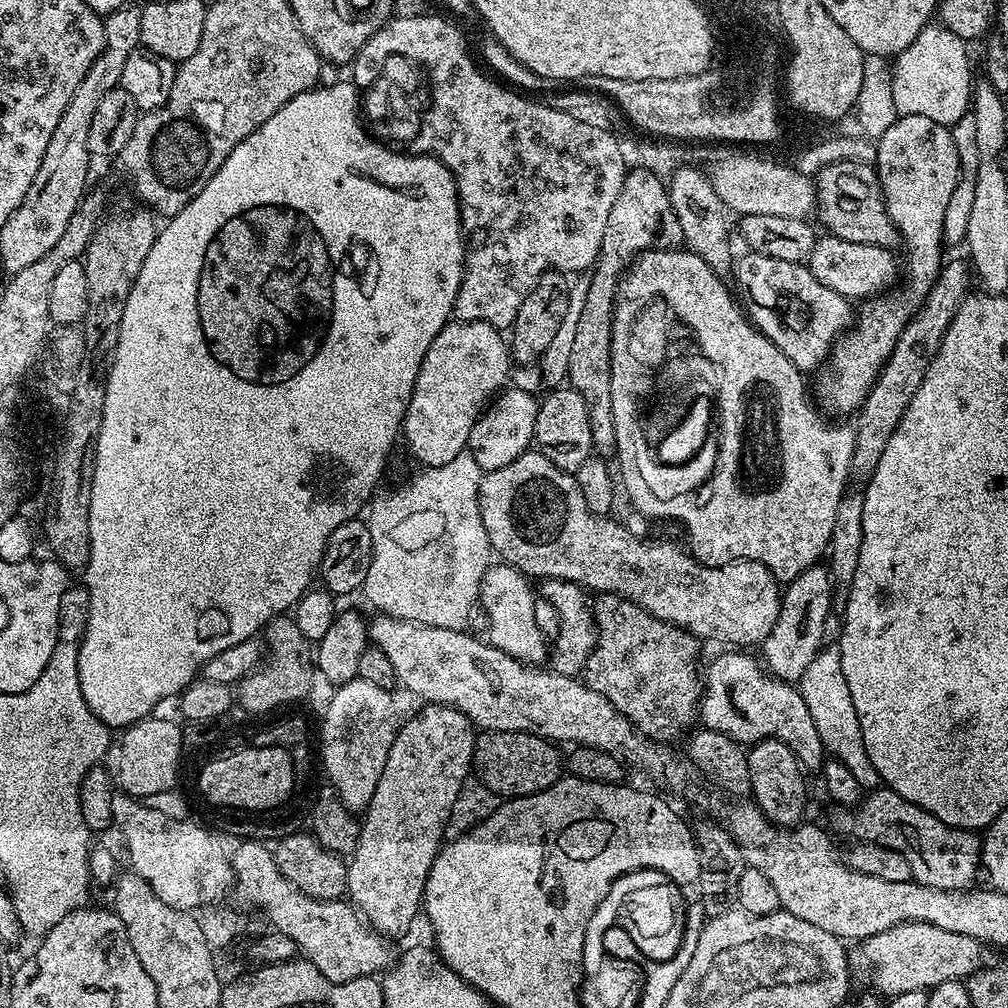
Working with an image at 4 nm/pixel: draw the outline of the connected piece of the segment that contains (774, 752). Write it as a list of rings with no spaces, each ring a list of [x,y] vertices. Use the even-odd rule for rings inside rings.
[[[767,739],[751,745],[747,754],[750,766],[750,796],[762,810],[762,814],[771,824],[778,824],[782,828],[791,828],[801,823],[805,819],[804,807],[808,804],[808,788],[804,785],[805,773],[794,750],[790,750],[786,742]]]

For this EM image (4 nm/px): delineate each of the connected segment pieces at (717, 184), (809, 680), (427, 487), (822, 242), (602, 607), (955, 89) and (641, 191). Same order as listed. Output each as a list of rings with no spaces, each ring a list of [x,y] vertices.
[[[724,156],[713,166],[710,179],[718,198],[722,198],[728,209],[740,216],[775,214],[777,218],[808,220],[816,212],[813,177],[789,163],[779,164],[760,156]]]
[[[836,646],[828,647],[821,647],[814,662],[806,666],[806,674],[802,674],[798,687],[806,702],[806,710],[810,710],[810,718],[814,718],[818,738],[822,738],[825,749],[850,769],[854,778],[858,778],[861,789],[871,790],[881,783],[881,778],[874,770],[862,742],[862,730],[858,726],[858,714],[854,710],[854,698],[850,698],[850,686],[846,686],[846,674],[842,674],[840,649]]]
[[[459,456],[446,462],[446,466],[420,470],[413,480],[398,485],[393,492],[381,491],[371,501],[366,523],[370,542],[374,542],[374,554],[362,596],[376,607],[377,613],[426,626],[465,627],[472,607],[477,607],[482,578],[494,560],[492,543],[478,510],[478,496],[472,496],[472,492],[478,492],[481,475],[480,468],[470,467],[468,460]]]
[[[824,234],[810,250],[806,267],[810,274],[814,274],[814,278],[818,278],[818,282],[822,282],[822,286],[830,286],[830,290],[847,296],[849,301],[863,302],[870,296],[878,296],[889,291],[897,283],[898,260],[892,255],[889,249],[882,246],[846,242],[831,234]]]
[[[600,594],[591,605],[596,620],[596,645],[586,662],[582,679],[588,687],[602,694],[638,731],[657,742],[672,742],[697,723],[702,691],[701,641],[684,628],[662,622],[634,602],[620,596]]]
[[[929,26],[895,57],[892,71],[893,98],[901,116],[922,114],[939,124],[954,125],[970,112],[974,75],[968,65],[969,45],[942,26]]]
[[[633,167],[625,175],[618,198],[614,198],[610,218],[606,218],[606,234],[602,234],[600,253],[588,276],[589,290],[571,345],[567,376],[567,383],[588,404],[592,447],[597,453],[608,454],[616,447],[614,410],[610,407],[610,342],[616,287],[640,253],[653,248],[674,248],[683,242],[682,226],[678,226],[665,181],[658,179],[650,169]]]

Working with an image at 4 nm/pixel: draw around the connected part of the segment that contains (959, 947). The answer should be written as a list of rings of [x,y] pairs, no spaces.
[[[926,922],[895,924],[890,930],[882,930],[882,934],[859,941],[853,948],[856,949],[850,952],[851,971],[869,980],[873,984],[869,985],[884,998],[906,994],[910,990],[930,990],[942,982],[964,980],[979,972],[985,963],[985,949],[979,940]]]

